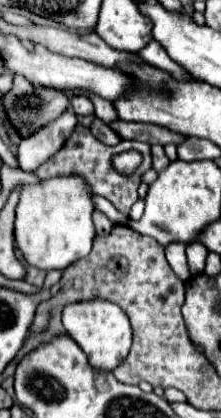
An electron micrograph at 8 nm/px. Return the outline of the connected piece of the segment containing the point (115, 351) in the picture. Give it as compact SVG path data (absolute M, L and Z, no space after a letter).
M89 300L81 304L69 304L63 308L63 326L65 332L81 346L87 354L89 364L97 370L111 372L115 370L131 348L131 326L127 314L113 302L105 300Z

